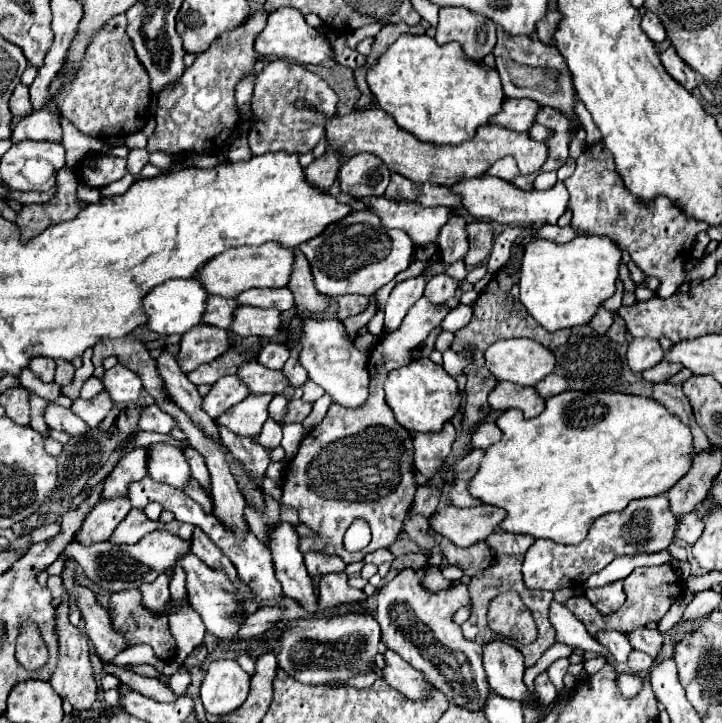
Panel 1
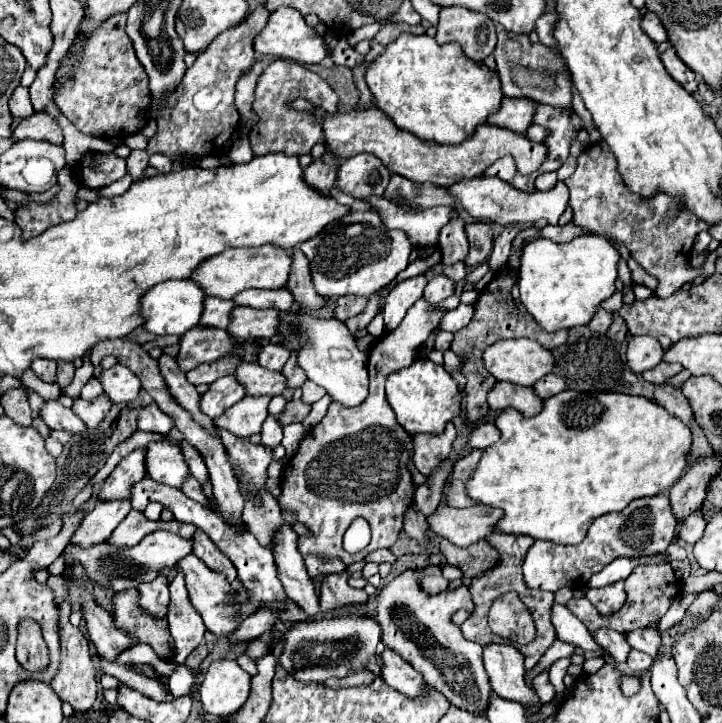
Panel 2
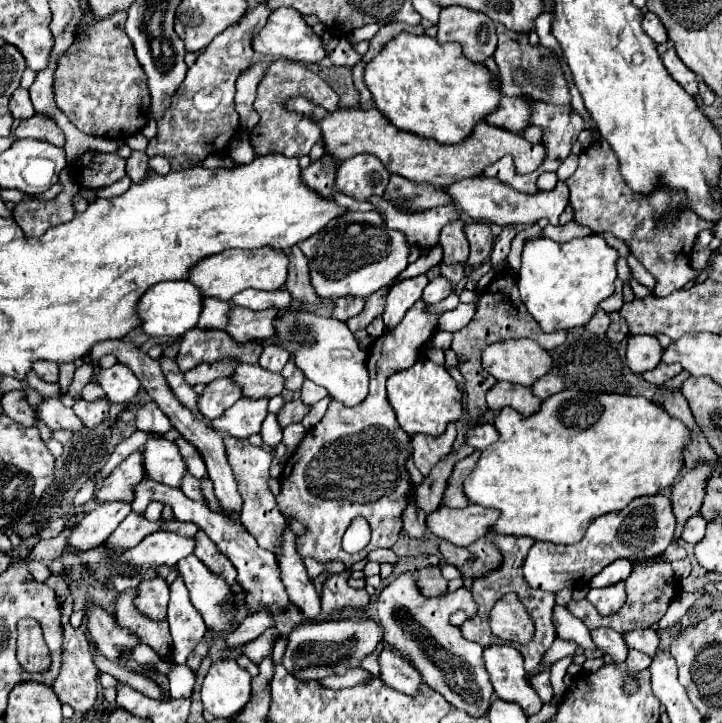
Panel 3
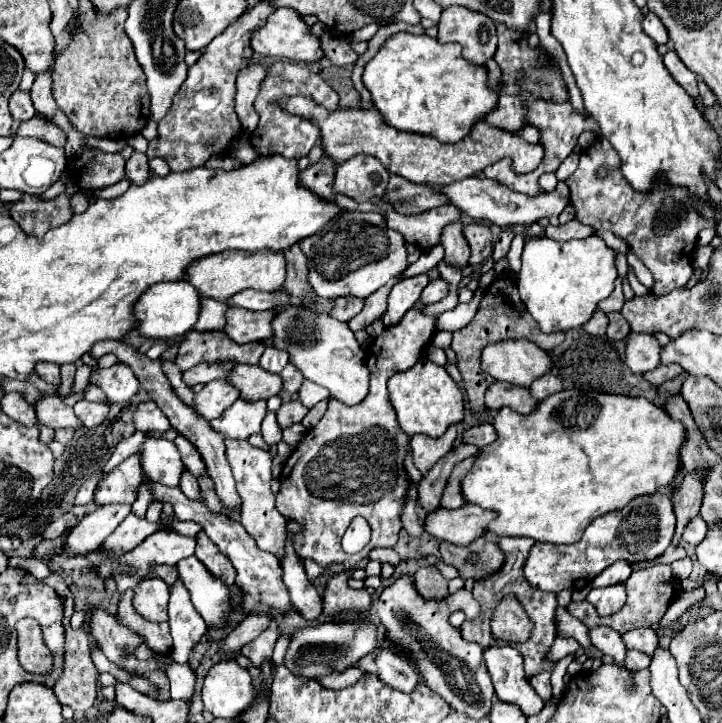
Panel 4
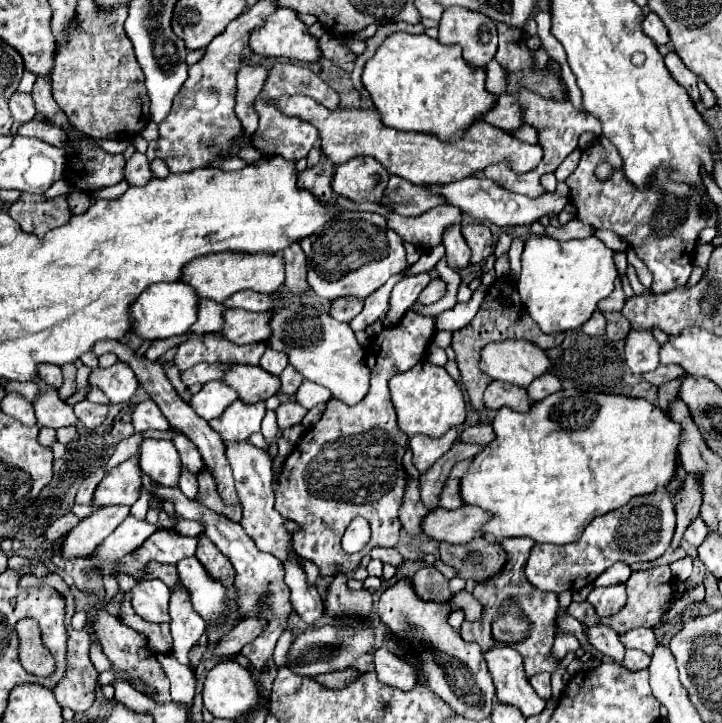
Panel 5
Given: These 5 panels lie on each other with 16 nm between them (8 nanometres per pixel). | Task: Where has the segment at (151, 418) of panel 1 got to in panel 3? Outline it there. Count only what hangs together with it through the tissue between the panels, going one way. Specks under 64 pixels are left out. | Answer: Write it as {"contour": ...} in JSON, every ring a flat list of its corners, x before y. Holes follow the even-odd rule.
{"contour":[[154,402,142,404,136,412,136,430,144,430,144,432,168,432,172,428,168,416,164,416,164,412,160,412,160,408]]}

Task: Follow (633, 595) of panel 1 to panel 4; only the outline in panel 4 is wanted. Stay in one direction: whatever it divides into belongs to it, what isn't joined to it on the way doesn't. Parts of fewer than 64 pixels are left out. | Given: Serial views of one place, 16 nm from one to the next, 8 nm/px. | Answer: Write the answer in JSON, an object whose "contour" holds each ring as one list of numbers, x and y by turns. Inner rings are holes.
{"contour":[[658,564,658,566,650,566,650,568,644,568,644,570,634,570,632,572,632,576,626,580,628,602,620,612,616,612,612,616,606,616,606,618,600,618,600,616,596,616,596,610,592,608,592,604,588,604,584,600,584,602,570,602,570,614,576,616,580,622,584,622,588,628,592,628,596,624,604,624,604,626,614,628,618,634,624,634,624,632,634,630,634,628,652,628,660,622,660,618,666,612,666,606,674,598,674,594,676,594,674,588,676,588,676,578,672,576,670,566,668,564]]}

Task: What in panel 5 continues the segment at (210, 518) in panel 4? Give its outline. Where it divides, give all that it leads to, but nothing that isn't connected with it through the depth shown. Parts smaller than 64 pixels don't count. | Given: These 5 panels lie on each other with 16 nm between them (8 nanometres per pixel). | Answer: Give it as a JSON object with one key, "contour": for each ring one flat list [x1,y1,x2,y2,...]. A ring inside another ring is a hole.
{"contour":[[160,486,158,488,160,496,164,500,172,500,176,506,176,512,182,514,184,520,200,520,206,524,206,536,218,546,218,550,232,562,234,570,236,570,236,580,234,580,234,588,236,588,236,612,240,618,252,618,252,616,260,616,266,618,266,628,264,632,248,646,244,646,244,656,252,662,252,666,260,672,258,676,258,692,262,698,270,696,272,690,272,680,276,678,276,664,272,660,272,652,276,646,276,640,280,638,280,634,286,628,286,620,290,616,290,596,288,596,288,586,284,584,284,564,280,560,276,560,272,554,260,552,256,548,256,544,252,542,252,538,248,538,242,530,240,524,208,510,202,504,196,504,194,500,188,500,180,488,168,488,168,486],[142,490,142,494,140,494,140,500,130,508,130,516,134,516,134,518,138,518,138,520,145,520,146,513,148,512,148,494,146,494,146,490]]}

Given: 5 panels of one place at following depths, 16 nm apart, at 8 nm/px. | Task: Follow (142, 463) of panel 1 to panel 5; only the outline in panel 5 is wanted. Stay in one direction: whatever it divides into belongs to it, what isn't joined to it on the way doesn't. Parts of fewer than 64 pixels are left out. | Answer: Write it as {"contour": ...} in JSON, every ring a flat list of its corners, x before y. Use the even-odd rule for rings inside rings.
{"contour":[[136,456,134,458,128,458,126,462,118,464,116,468,112,468,102,480,100,484,96,486,96,492,94,492,94,500,92,504,96,508,102,508,102,506,132,506,138,496,140,496,140,466,136,464]]}

